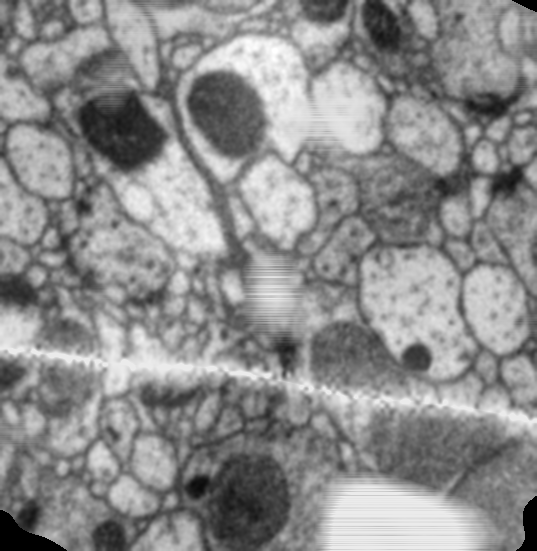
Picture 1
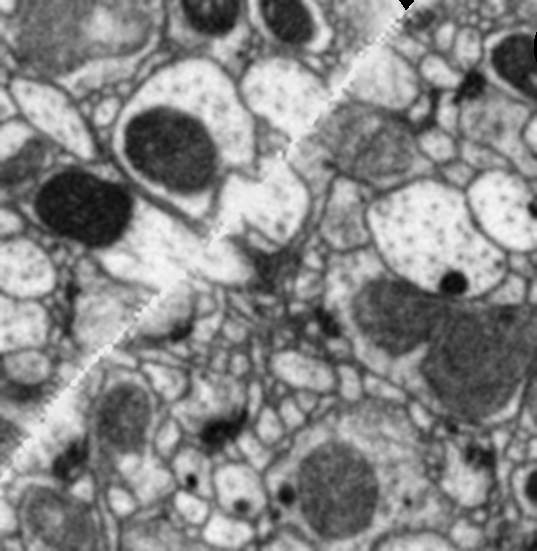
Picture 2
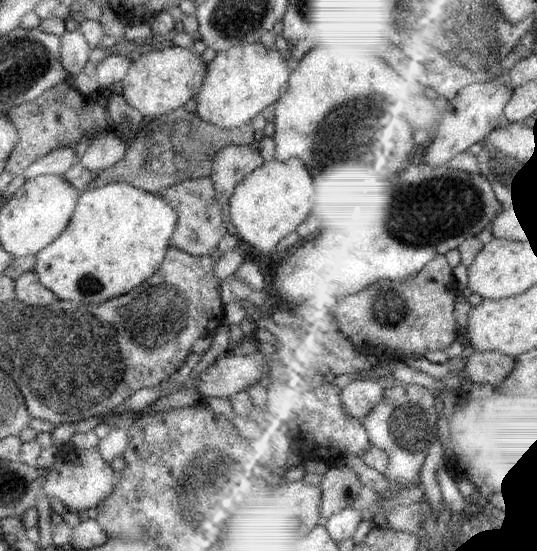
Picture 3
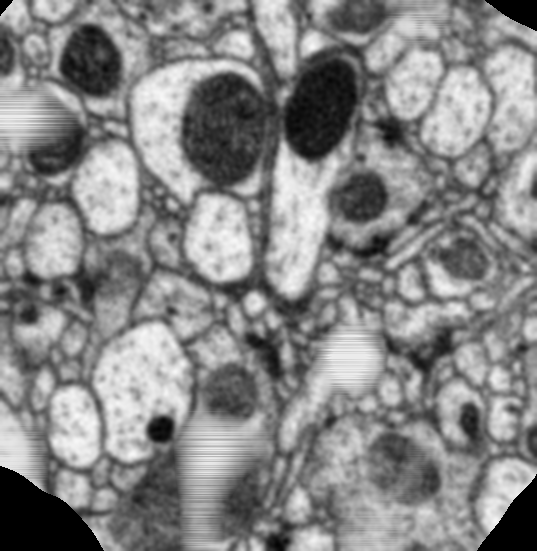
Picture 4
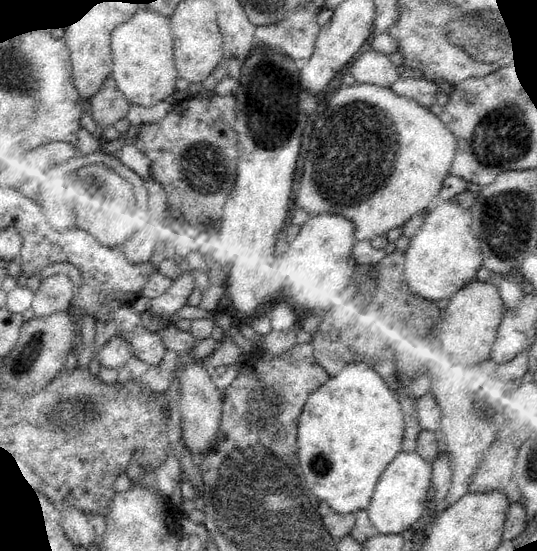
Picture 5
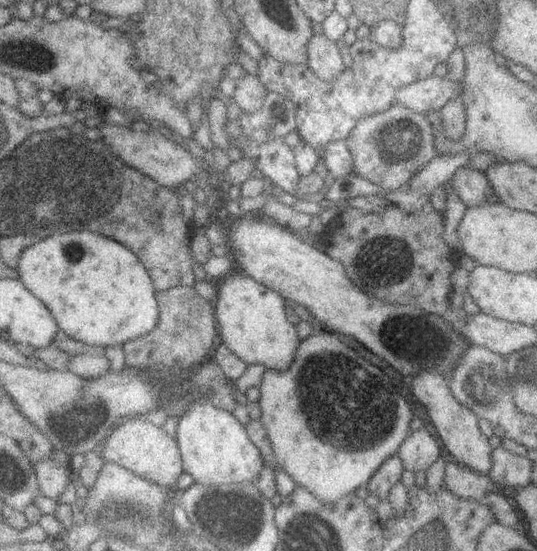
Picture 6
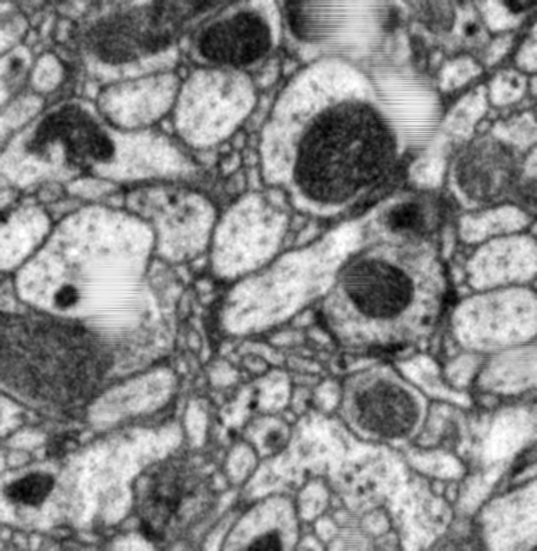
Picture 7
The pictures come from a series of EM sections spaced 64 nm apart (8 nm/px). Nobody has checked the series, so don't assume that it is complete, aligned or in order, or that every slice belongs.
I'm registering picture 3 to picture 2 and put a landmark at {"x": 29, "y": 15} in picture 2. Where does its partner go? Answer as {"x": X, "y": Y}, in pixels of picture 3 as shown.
{"x": 497, "y": 15}

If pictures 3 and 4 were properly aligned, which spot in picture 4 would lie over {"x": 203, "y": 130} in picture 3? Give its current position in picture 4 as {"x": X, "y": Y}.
{"x": 118, "y": 239}

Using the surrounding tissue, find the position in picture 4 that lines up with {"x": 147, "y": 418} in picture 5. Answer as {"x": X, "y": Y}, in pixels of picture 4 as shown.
{"x": 337, "y": 451}

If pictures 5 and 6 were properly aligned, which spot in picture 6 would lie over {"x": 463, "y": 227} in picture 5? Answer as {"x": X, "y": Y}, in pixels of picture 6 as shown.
{"x": 241, "y": 480}

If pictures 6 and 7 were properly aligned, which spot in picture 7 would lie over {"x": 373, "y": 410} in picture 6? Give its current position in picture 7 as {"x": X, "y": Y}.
{"x": 374, "y": 143}

